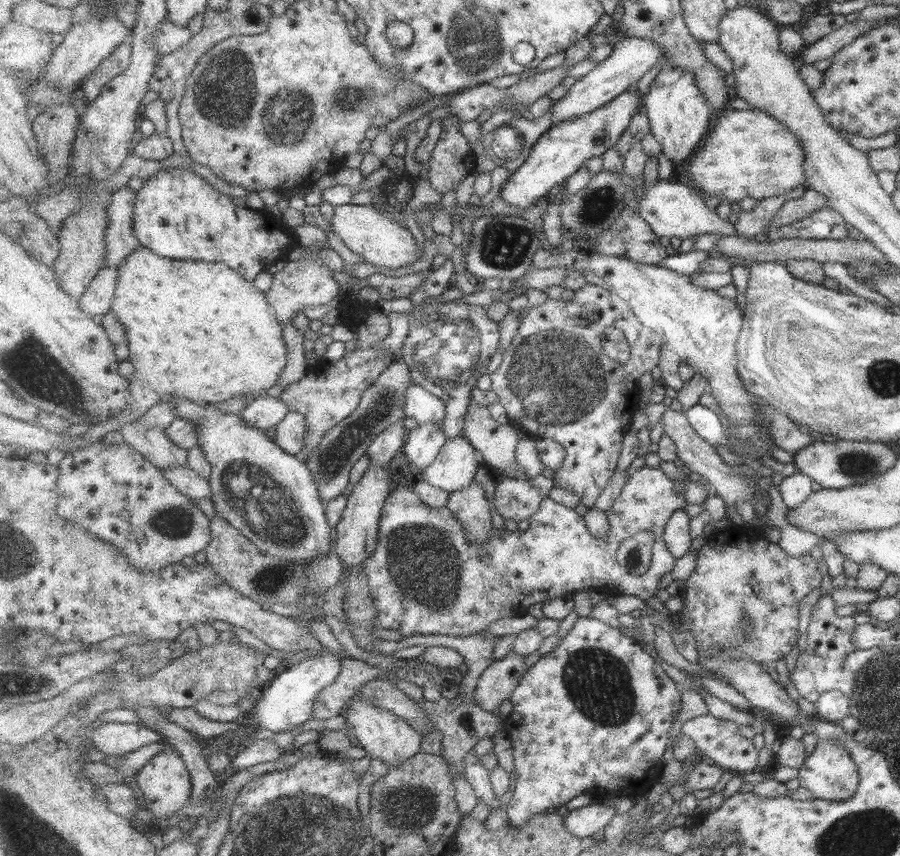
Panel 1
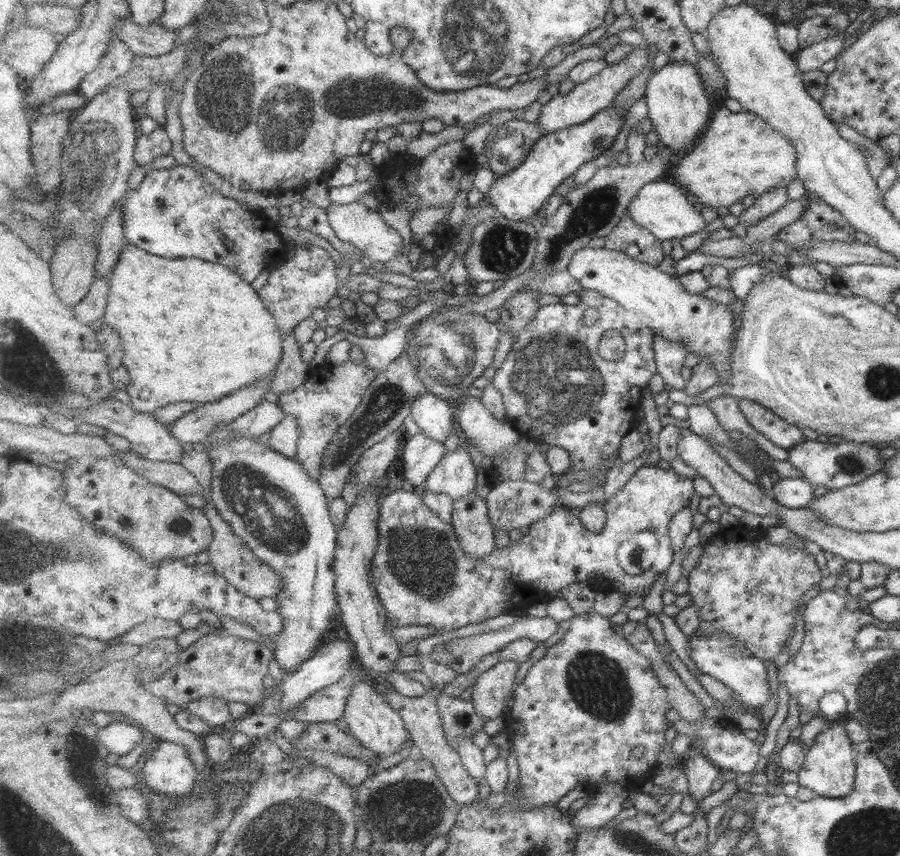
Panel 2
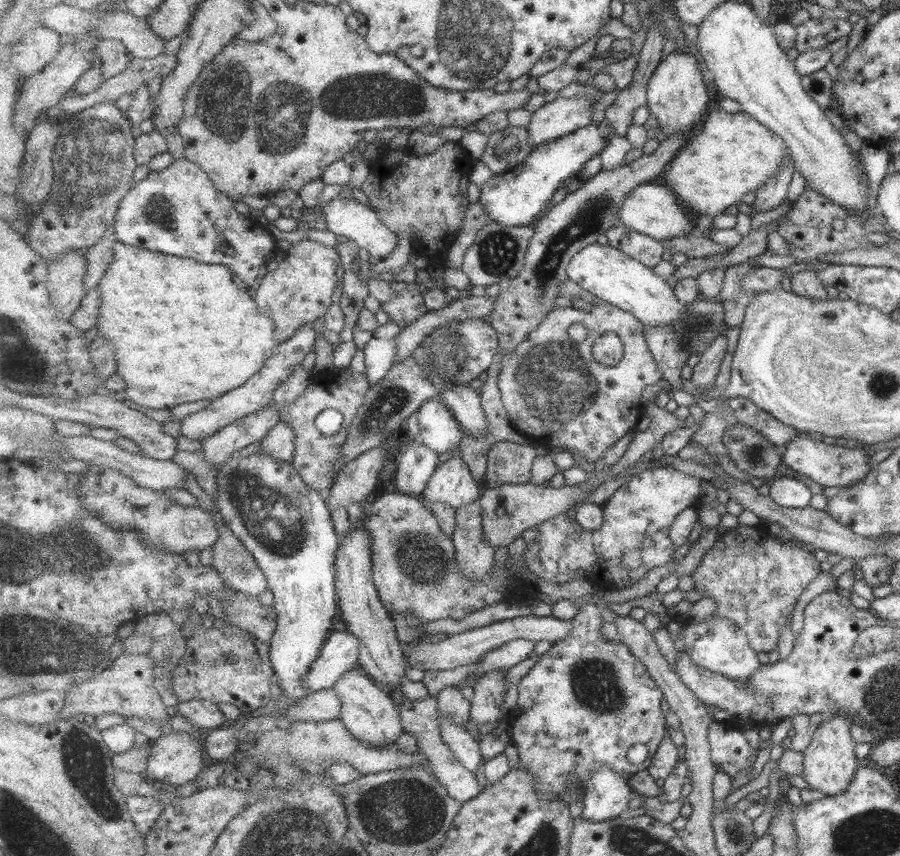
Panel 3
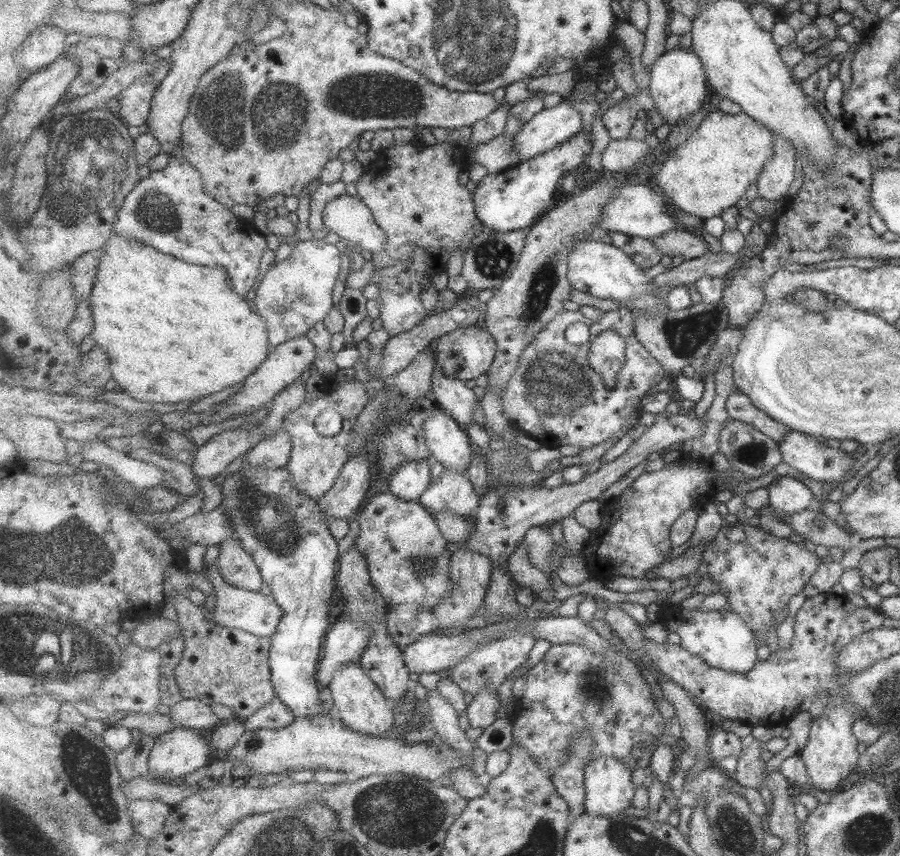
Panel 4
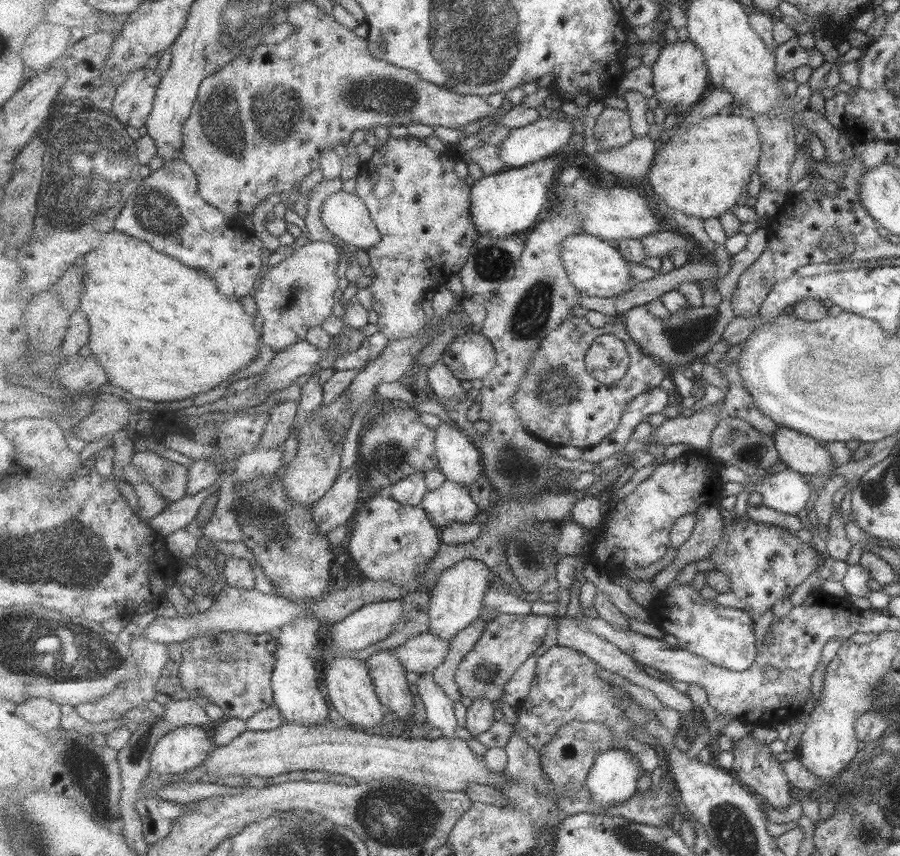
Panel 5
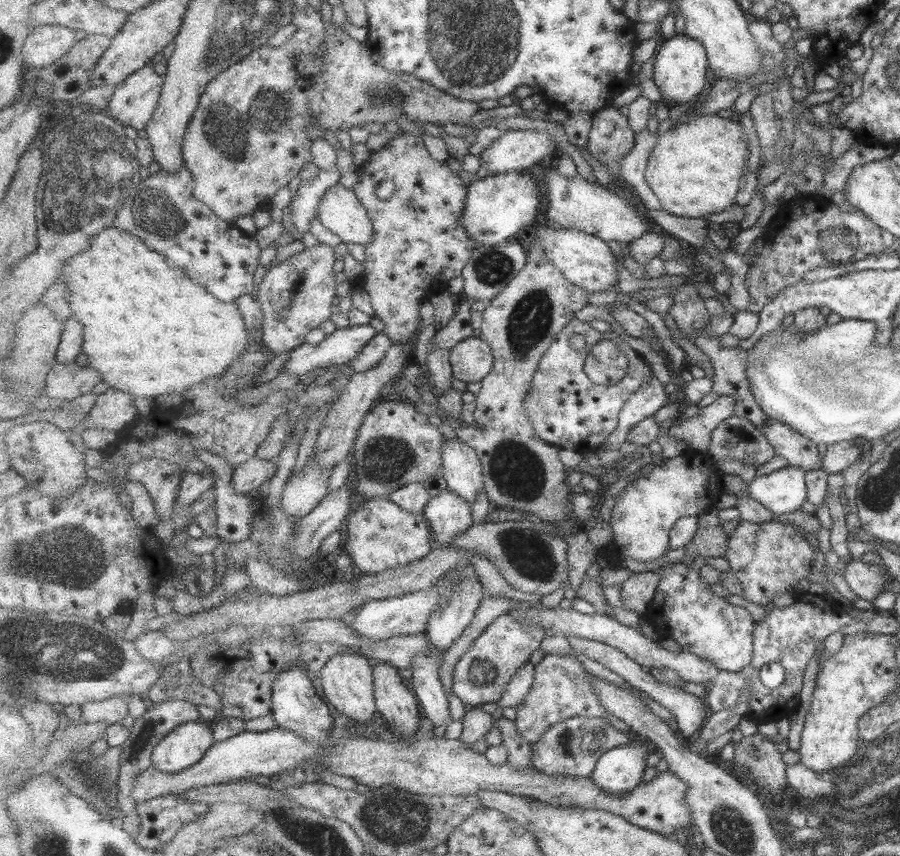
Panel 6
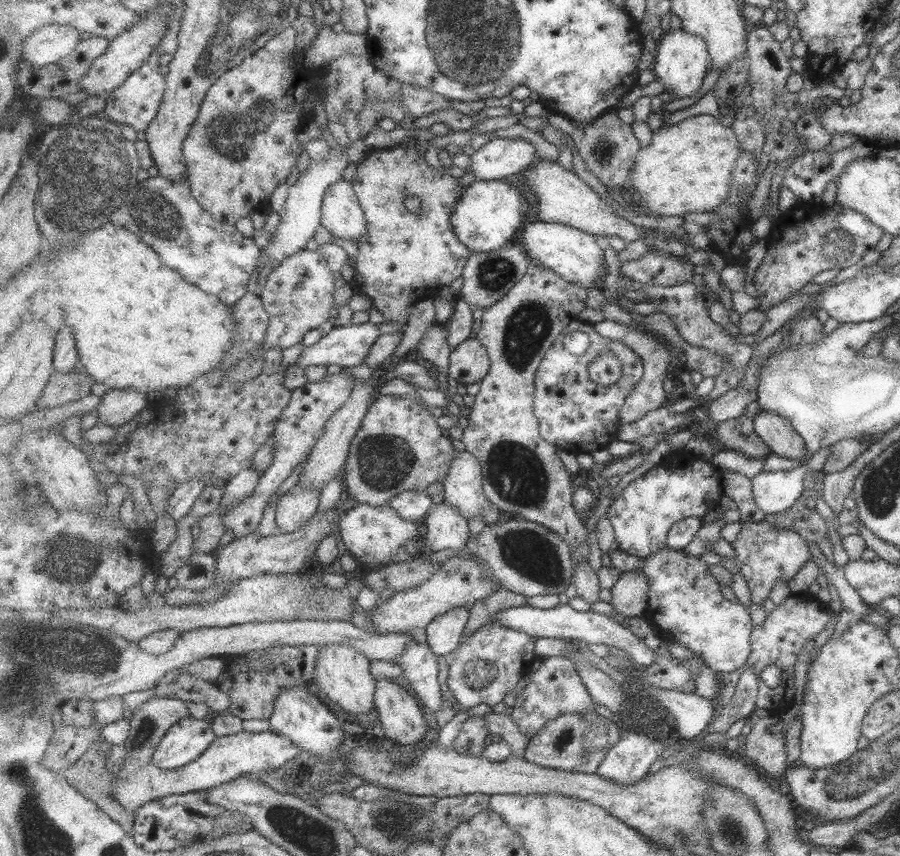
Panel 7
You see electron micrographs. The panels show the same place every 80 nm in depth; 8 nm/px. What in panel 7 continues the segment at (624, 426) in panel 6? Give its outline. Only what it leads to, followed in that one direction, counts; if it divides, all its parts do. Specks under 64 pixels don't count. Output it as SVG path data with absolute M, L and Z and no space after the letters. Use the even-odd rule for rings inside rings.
M609 320L594 324L594 327L596 328L596 332L604 336L604 338L627 343L629 348L632 348L644 359L644 377L641 379L641 382L638 382L632 388L632 391L626 398L626 403L621 407L621 425L637 422L637 420L641 420L648 412L666 406L672 397L669 393L665 392L663 384L665 384L665 378L667 378L671 360L675 360L676 356L680 357L680 354L674 352L671 347L667 347L665 343L661 343L655 335L643 331L641 328L629 328L629 326L621 326L619 322Z

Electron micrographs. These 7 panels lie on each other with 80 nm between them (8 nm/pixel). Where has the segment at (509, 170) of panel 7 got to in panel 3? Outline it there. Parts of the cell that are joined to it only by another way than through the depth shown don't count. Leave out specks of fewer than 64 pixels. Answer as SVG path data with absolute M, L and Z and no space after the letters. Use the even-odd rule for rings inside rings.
M586 95L565 99L556 98L531 115L528 124L529 142L535 149L555 142L572 132L588 127L593 120L595 103Z

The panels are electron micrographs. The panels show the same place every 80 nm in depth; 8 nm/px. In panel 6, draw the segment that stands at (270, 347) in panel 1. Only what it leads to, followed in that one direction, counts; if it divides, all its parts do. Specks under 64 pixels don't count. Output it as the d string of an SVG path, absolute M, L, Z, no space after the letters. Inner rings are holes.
M111 227L101 234L96 234L96 236L97 238L93 238L93 248L85 250L83 254L77 254L69 262L65 262L65 270L61 272L59 280L65 282L67 288L69 288L67 300L71 302L73 316L85 326L83 328L85 344L83 344L82 352L88 357L88 365L92 365L95 370L102 374L102 380L110 385L111 389L115 388L135 397L145 397L149 400L153 400L161 394L183 395L186 390L199 387L205 379L223 375L229 365L248 349L251 342L249 328L245 325L244 315L241 314L236 302L221 302L220 298L208 291L207 286L201 286L201 283L193 282L193 279L182 268L173 267L165 259L165 256L150 250L143 239L137 235Z

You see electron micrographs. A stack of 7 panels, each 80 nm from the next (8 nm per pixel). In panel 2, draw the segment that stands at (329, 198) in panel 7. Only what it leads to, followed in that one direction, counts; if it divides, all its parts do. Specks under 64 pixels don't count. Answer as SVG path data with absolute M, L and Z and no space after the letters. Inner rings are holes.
M332 202L326 212L331 227L343 242L355 246L360 253L365 253L371 261L385 264L399 256L399 252L403 249L403 238L395 228L385 224L385 220L377 211L370 210L367 206L357 202L343 205Z

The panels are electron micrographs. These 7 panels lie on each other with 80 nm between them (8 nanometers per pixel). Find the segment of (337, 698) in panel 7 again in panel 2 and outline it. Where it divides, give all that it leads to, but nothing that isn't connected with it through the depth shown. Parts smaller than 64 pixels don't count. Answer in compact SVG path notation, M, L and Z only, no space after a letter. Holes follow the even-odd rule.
M374 681L357 682L353 686L343 719L352 736L377 756L397 754L399 750L404 748L403 744L407 740L413 741L404 718L395 708L389 706L388 700L385 695L381 694L380 687Z

